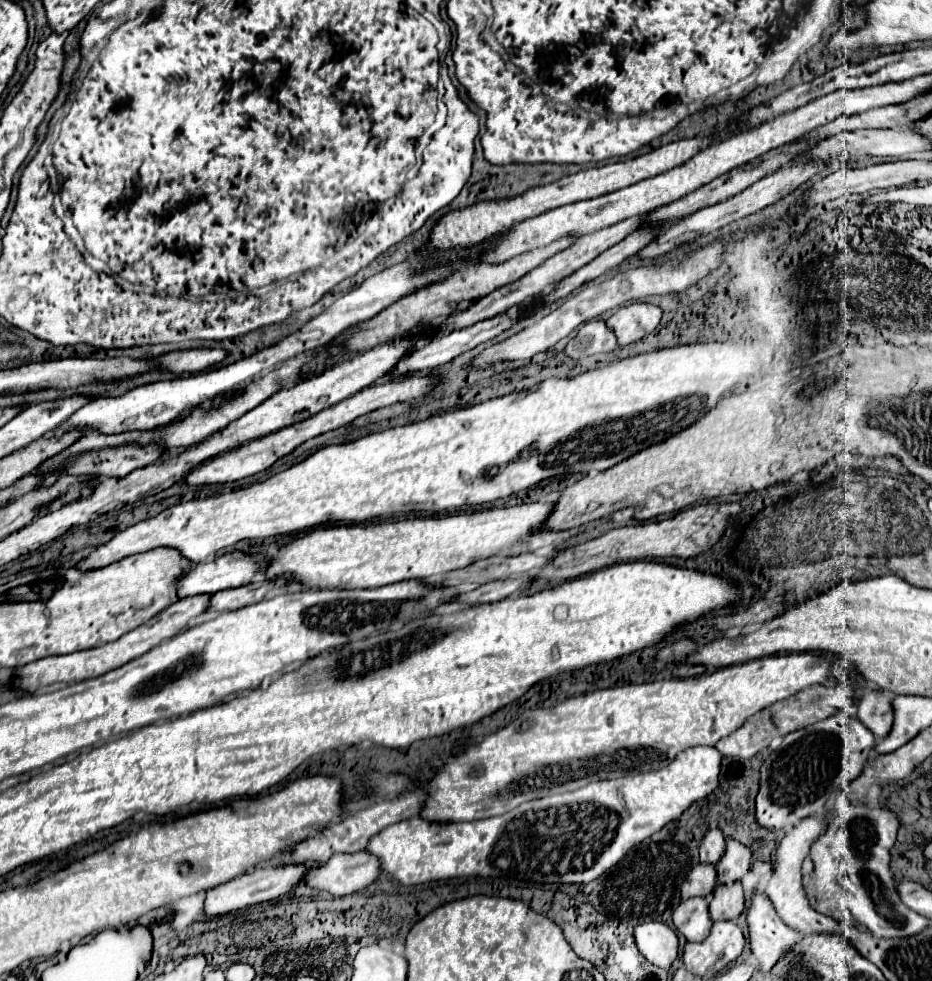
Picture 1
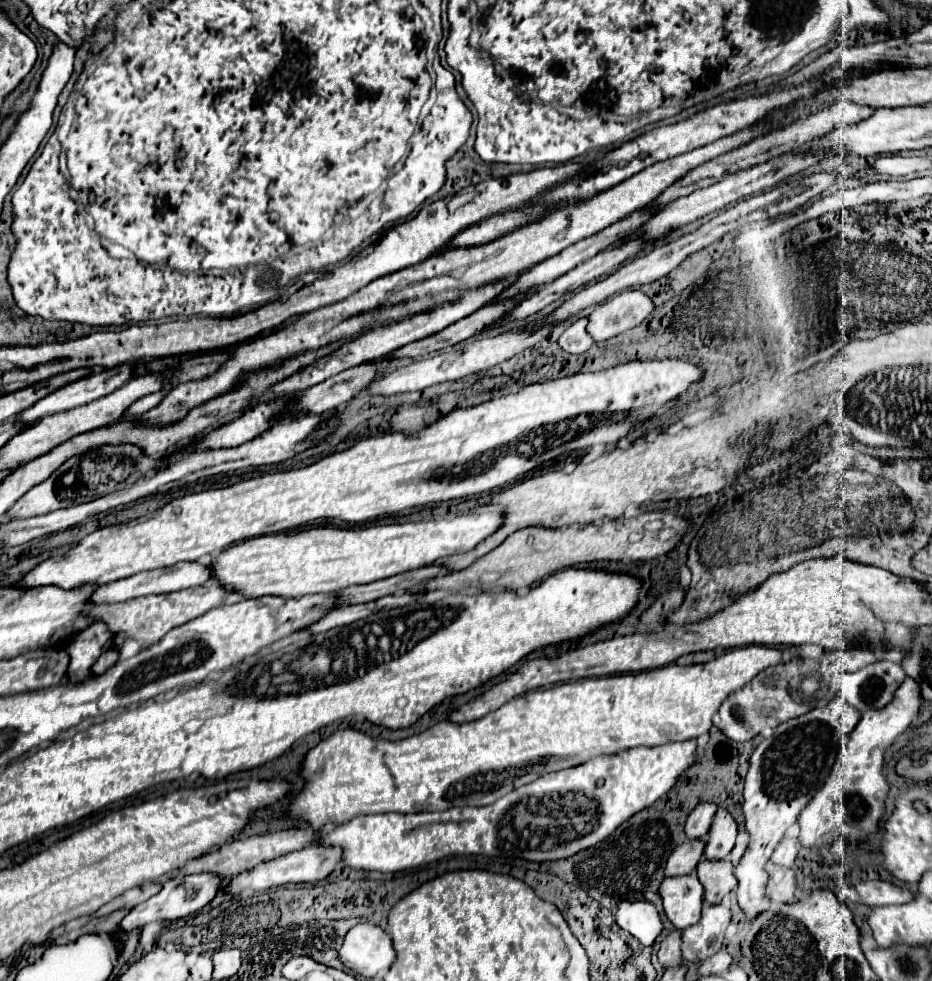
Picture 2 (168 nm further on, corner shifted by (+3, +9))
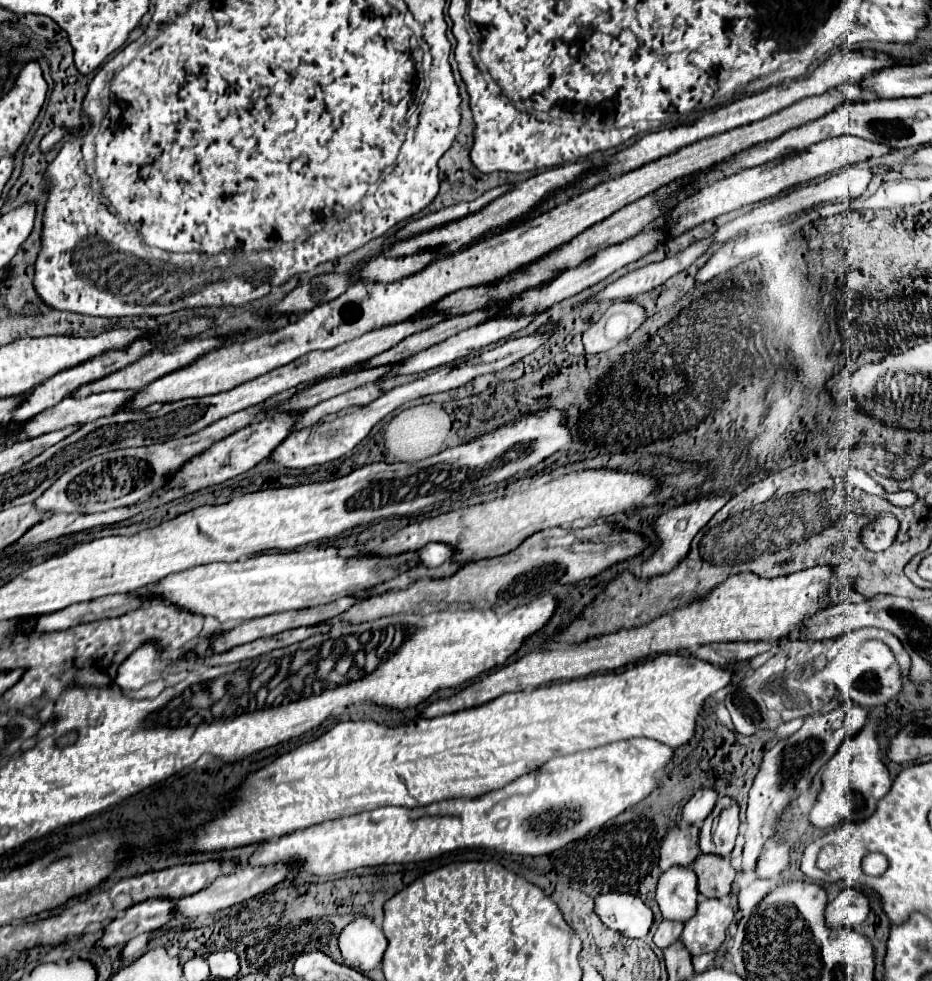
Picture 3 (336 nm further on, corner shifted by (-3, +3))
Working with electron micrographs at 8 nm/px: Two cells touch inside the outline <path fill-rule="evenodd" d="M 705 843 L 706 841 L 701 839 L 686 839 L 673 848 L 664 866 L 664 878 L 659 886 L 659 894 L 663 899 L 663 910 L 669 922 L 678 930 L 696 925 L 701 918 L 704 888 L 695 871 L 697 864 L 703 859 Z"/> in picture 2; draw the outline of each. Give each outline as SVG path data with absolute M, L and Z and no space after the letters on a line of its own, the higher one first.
M686 839L682 844L675 846L664 866L664 876L694 873L697 864L703 859L705 843L706 841L701 839Z
M696 872L664 876L659 894L663 899L663 910L675 929L683 930L699 922L704 903L704 888Z

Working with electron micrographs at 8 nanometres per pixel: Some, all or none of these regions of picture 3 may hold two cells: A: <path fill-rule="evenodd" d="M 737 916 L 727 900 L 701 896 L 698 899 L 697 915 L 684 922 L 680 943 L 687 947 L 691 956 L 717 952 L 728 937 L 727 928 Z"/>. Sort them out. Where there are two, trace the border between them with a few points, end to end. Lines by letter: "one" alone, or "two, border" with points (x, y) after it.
A: one

